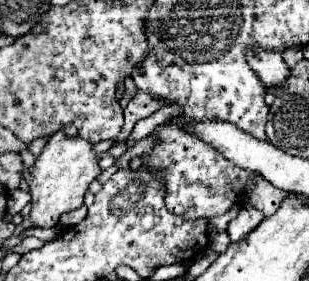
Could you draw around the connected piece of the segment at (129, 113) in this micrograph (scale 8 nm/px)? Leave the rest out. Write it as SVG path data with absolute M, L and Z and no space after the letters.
M136 92L136 96L128 102L128 106L124 108L124 126L122 126L122 130L120 130L120 134L118 134L118 138L116 140L112 140L114 142L114 146L118 146L118 144L122 144L128 136L130 136L130 132L132 132L132 128L134 128L134 124L140 120L140 118L146 118L146 116L150 116L152 112L156 112L160 106L164 106L164 102L162 100L156 100L156 98L152 98L152 96L148 96L146 92Z

